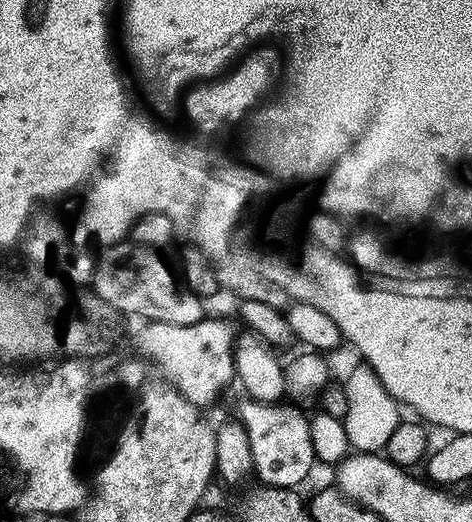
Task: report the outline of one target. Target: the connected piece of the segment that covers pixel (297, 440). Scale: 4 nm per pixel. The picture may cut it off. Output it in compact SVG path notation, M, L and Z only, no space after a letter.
M247 397L241 400L236 419L248 435L255 478L258 477L263 486L276 486L281 489L299 488L300 483L316 465L309 418L302 415L303 410L299 406L289 403L266 404Z

